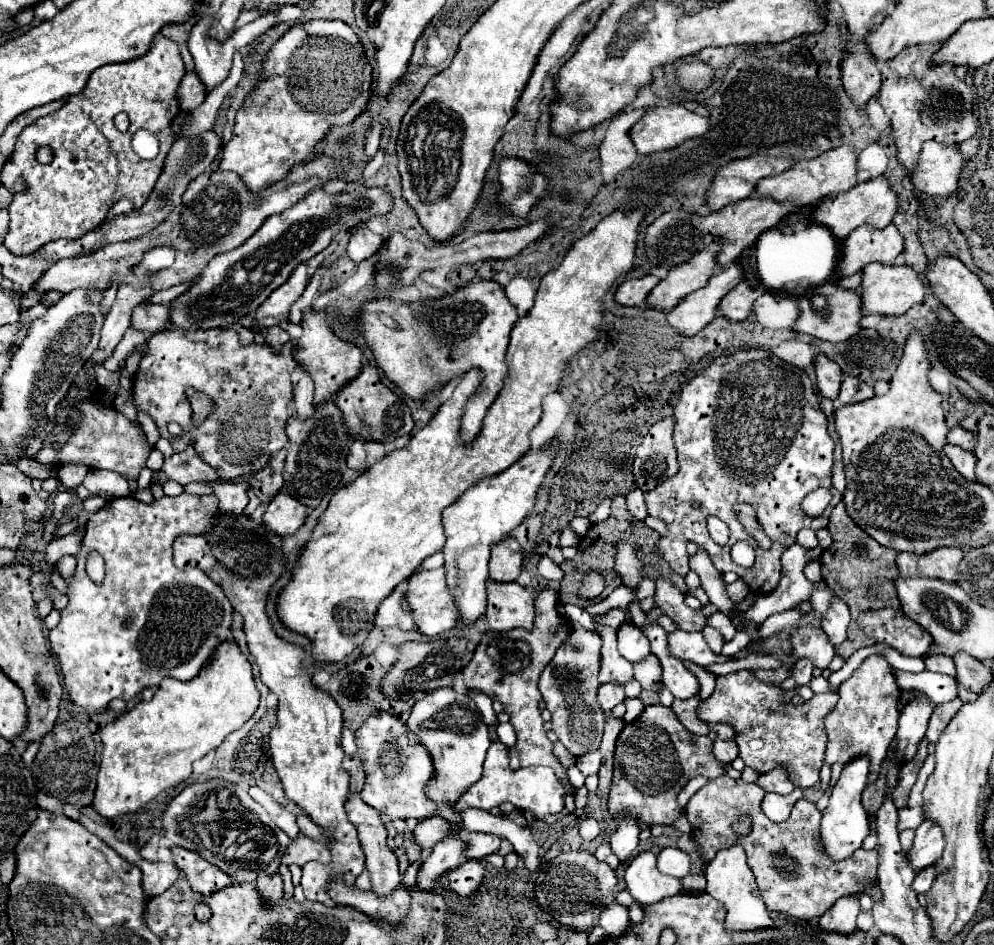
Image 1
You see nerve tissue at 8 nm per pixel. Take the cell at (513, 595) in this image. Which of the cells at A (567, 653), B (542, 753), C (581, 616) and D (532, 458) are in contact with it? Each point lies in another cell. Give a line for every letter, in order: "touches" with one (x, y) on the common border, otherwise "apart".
A: apart
B: touches (520, 627)
C: apart
D: touches (485, 596)

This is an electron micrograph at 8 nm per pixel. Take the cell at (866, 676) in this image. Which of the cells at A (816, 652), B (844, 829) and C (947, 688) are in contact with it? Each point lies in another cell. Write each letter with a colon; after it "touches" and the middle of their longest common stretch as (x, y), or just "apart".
A: apart
B: touches (869, 763)
C: touches (896, 679)

